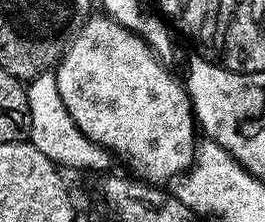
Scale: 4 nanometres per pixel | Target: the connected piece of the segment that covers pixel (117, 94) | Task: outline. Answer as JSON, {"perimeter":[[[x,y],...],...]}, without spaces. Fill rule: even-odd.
{"perimeter":[[[107,16],[96,17],[89,17],[54,67],[58,95],[78,129],[90,140],[111,151],[117,159],[125,158],[132,165],[131,173],[135,177],[149,184],[171,183],[194,161],[198,141],[198,123],[184,83],[168,71],[171,69],[134,31],[127,30]]]}

